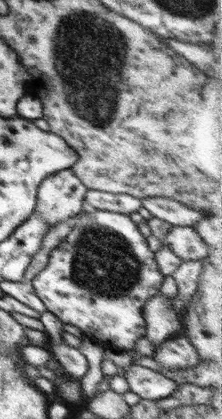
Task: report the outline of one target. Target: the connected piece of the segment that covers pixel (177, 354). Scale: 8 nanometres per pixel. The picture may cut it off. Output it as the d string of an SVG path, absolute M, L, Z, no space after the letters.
M182 334L166 339L160 347L155 349L152 357L168 373L186 370L186 368L190 370L201 360L198 350Z

